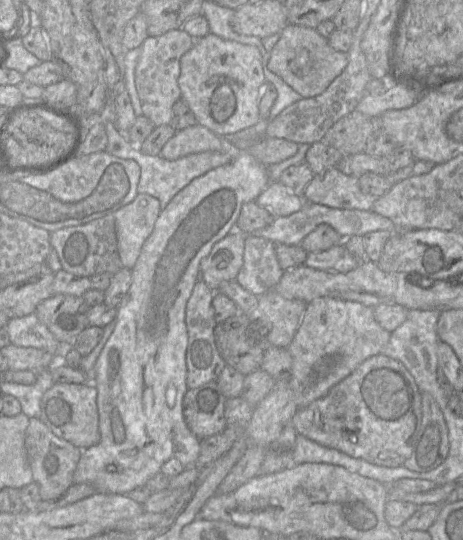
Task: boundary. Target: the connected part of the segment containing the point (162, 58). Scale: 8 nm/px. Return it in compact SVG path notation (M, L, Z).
M179 28L159 36L148 36L140 46L141 54L135 69L136 88L143 115L156 127L172 123L173 106L182 97L178 84L181 57L193 47L195 40L197 39Z

